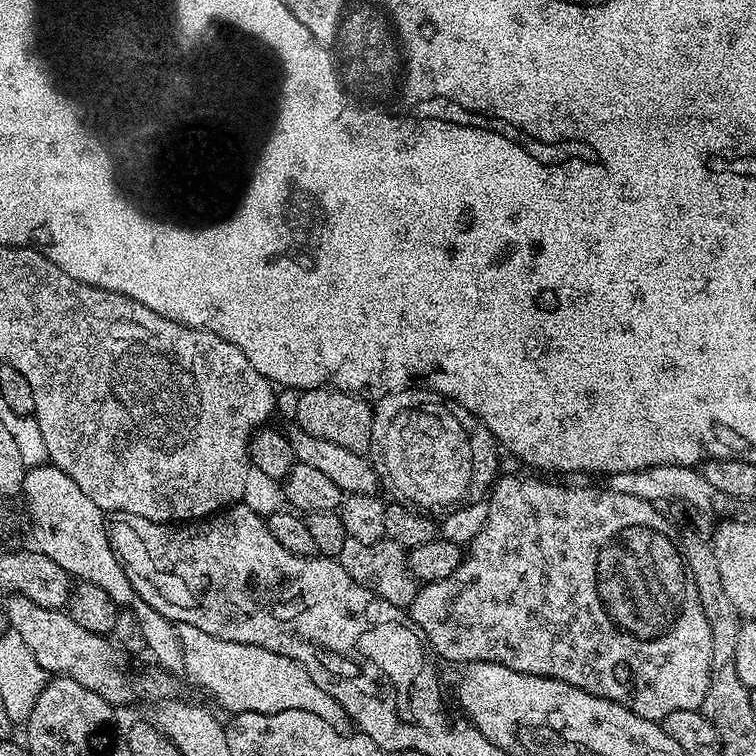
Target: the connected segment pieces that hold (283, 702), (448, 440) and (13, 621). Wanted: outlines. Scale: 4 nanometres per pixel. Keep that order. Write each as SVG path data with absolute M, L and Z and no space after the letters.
M247 644L244 648L216 648L216 656L188 656L184 659L184 672L198 687L205 688L228 714L257 712L274 714L278 710L310 710L318 714L338 734L349 735L354 725L346 710L298 662L265 648Z
M413 386L400 392L391 392L375 401L367 455L381 481L385 485L389 484L401 496L397 496L401 501L417 509L451 510L460 508L463 504L483 501L498 476L496 452L498 453L498 445L488 427L474 414L470 414L470 410L446 396L441 396L439 392Z
M13 593L5 600L2 607L6 610L9 629L21 635L22 642L30 648L30 654L34 654L38 666L42 666L45 672L52 676L74 678L74 682L86 686L86 690L94 690L94 694L106 698L106 702L113 706L124 704L131 698L132 684L124 669L125 657L108 636L85 630L68 616L67 611L43 608L24 595Z

